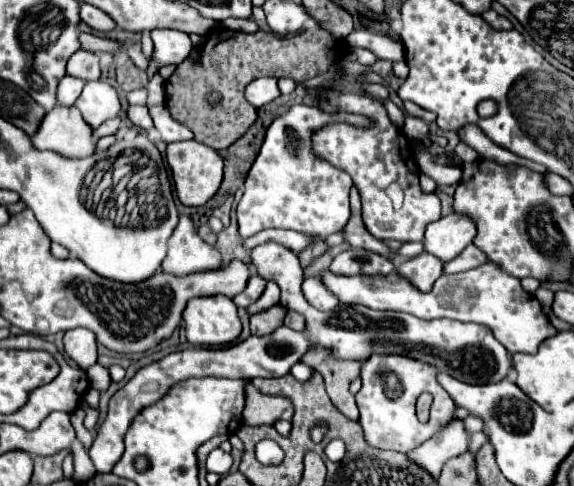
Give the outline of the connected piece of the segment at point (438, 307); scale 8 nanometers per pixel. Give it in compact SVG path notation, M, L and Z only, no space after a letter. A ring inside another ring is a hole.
M485 262L483 266L459 274L451 274L451 276L443 274L433 284L431 292L419 292L395 272L387 276L367 276L367 274L339 276L339 274L331 274L331 270L325 270L321 272L319 278L323 284L327 284L327 290L331 290L343 304L363 304L373 310L397 310L397 312L413 314L423 320L451 318L461 322L483 324L495 334L495 338L507 348L509 354L517 354L517 352L535 354L535 350L545 338L557 334L557 330L543 314L537 298L523 290L519 278L505 274L501 268L497 268L491 262Z

